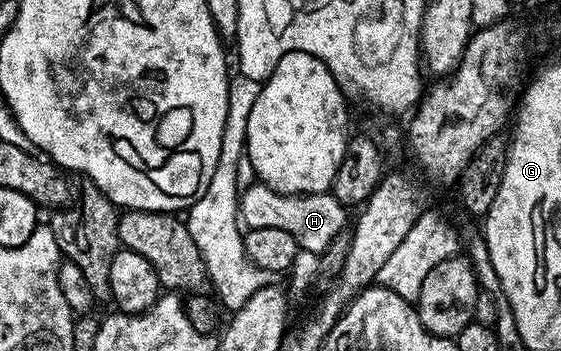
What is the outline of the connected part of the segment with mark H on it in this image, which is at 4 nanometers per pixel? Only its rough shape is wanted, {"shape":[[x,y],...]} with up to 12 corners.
{"shape":[[255,181],[239,195],[247,229],[285,229],[304,252],[344,234],[330,193],[282,195]]}

